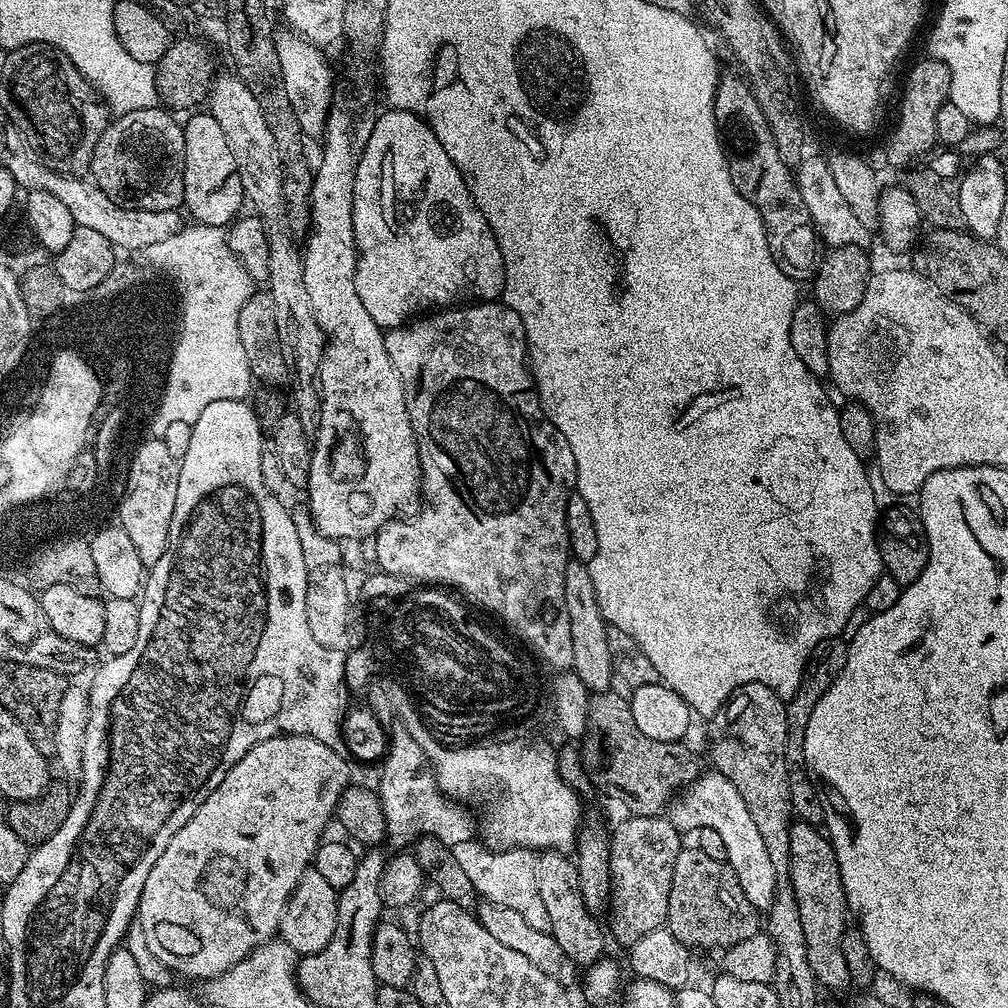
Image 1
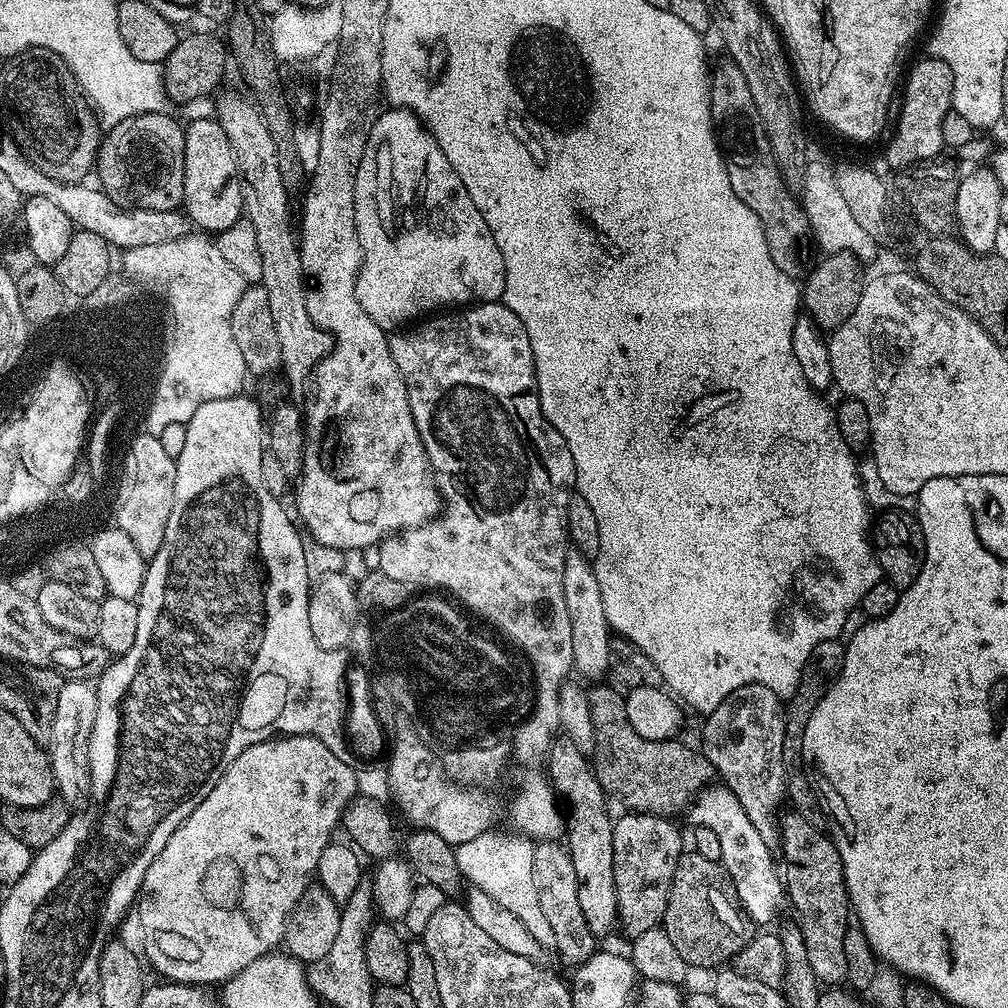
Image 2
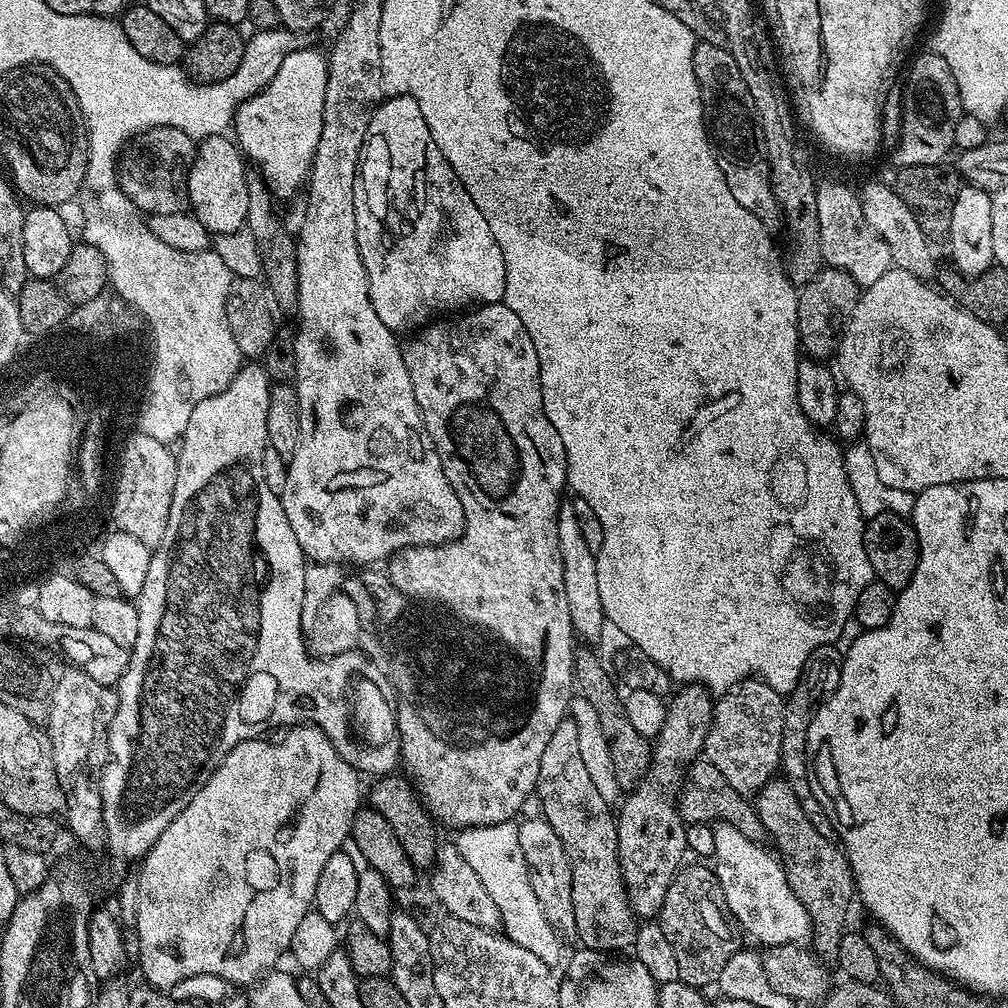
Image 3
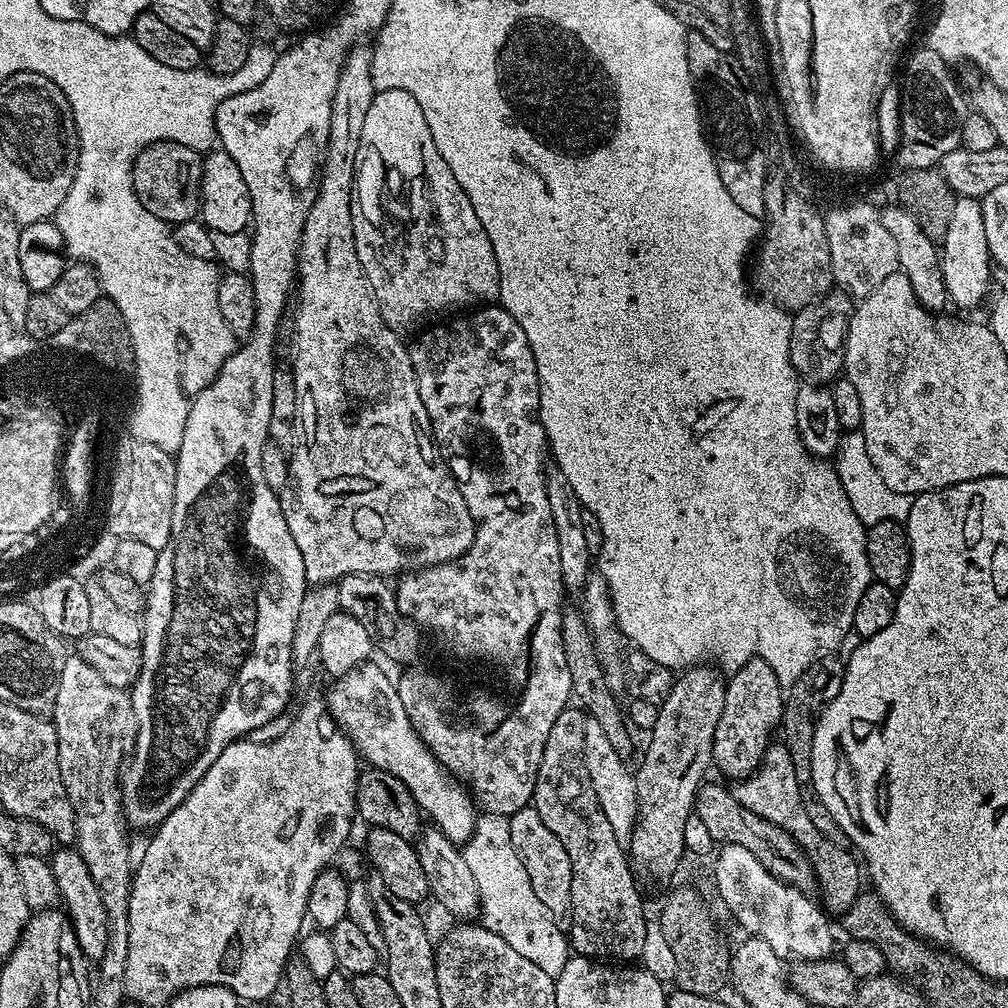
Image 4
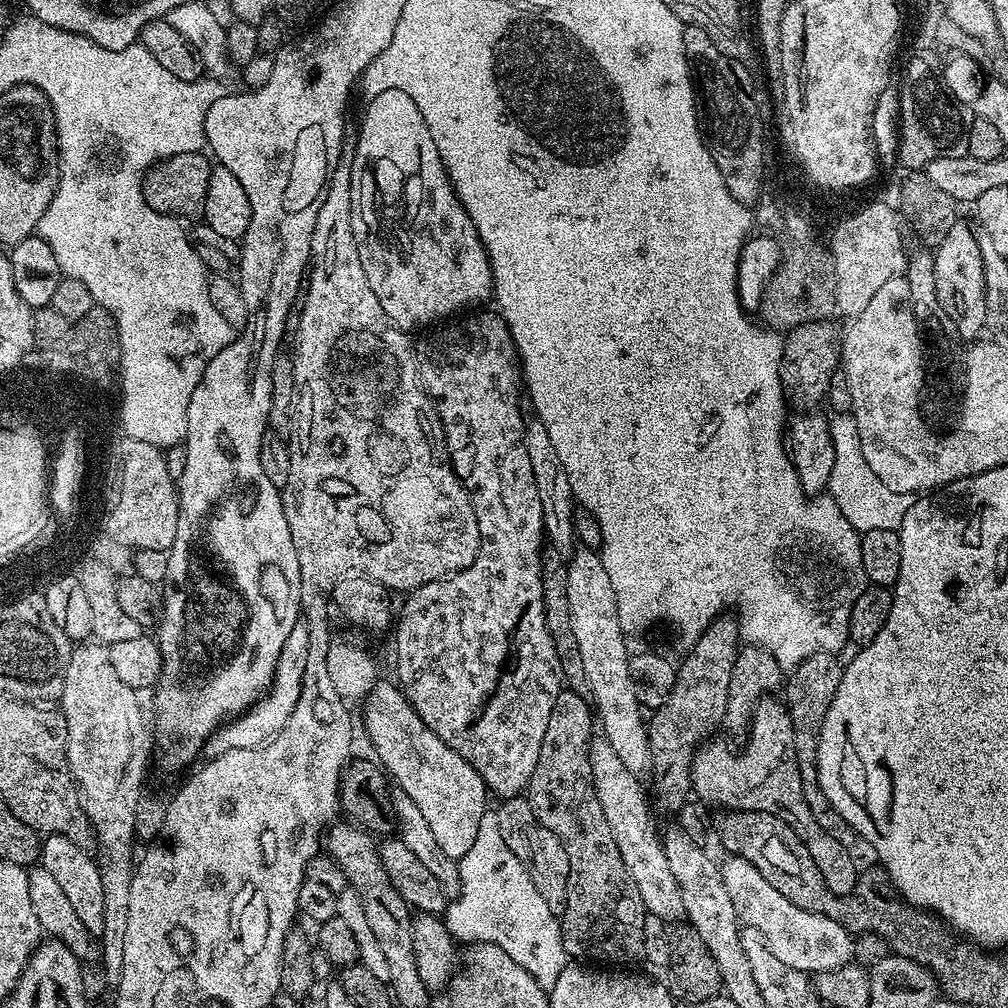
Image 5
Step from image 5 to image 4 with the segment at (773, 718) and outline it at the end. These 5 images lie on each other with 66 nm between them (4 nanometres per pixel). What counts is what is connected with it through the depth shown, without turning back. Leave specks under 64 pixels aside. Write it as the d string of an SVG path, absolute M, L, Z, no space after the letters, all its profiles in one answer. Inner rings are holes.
M769 743L760 767L752 775L743 777L737 784L740 785L735 785L736 797L738 802L742 802L742 806L746 806L746 810L754 810L754 814L769 818L793 816L796 819L794 835L802 846L802 850L810 858L812 869L816 872L819 891L824 891L825 901L823 900L823 903L825 905L833 904L836 908L841 907L840 909L855 904L857 896L862 891L862 885L860 885L860 876L862 880L861 861L848 848L830 842L830 838L826 838L826 834L822 834L822 830L818 830L818 826L814 826L810 814L806 814L806 806L802 802L794 762L790 759L790 750L786 750L784 743Z

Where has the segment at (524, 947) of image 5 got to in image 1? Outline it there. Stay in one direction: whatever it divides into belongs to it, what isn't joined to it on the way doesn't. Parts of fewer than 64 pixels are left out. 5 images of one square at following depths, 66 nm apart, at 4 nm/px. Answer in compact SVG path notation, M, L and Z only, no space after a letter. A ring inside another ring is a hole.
M473 838L466 842L458 842L458 846L452 848L452 857L458 862L458 866L462 866L466 878L470 878L477 897L483 898L490 904L518 910L518 914L522 914L522 918L526 918L526 922L530 922L534 930L550 932L550 917L546 914L546 905L542 903L542 894L538 894L536 856L529 849L493 850L479 839Z

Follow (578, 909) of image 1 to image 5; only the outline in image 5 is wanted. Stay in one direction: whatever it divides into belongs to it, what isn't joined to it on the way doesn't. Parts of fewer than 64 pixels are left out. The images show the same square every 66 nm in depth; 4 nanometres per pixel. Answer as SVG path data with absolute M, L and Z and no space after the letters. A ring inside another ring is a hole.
M523 795L514 796L503 801L501 808L495 809L498 824L502 826L502 838L506 838L506 846L514 850L514 854L526 866L534 886L538 886L538 894L546 898L546 906L550 906L550 912L557 918L563 917L566 900L568 898L568 880L570 862L566 855L565 847L561 840L534 814L531 802Z

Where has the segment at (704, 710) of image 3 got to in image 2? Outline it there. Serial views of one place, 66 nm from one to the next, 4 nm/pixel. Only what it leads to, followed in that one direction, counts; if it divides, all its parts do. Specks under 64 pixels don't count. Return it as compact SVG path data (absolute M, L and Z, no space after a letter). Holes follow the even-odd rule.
M625 811L621 820L617 819L612 826L614 834L614 886L618 894L618 921L621 929L629 932L629 937L646 934L646 930L663 925L666 914L666 902L670 898L670 886L674 878L674 870L680 857L685 855L686 840L680 837L673 821L667 816L654 816L651 812Z

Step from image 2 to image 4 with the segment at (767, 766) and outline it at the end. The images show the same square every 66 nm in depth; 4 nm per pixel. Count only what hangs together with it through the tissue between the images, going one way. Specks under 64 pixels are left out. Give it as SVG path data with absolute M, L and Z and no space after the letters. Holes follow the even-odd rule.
M753 656L736 672L731 673L727 677L724 689L726 690L726 703L722 705L722 718L718 718L718 730L714 730L712 762L717 769L720 767L726 775L743 778L752 775L764 761L768 745L773 739L772 731L775 728L777 731L778 725L784 719L786 692L778 682L774 670L770 670L770 666L757 656Z

